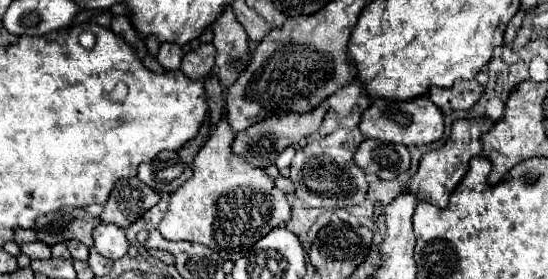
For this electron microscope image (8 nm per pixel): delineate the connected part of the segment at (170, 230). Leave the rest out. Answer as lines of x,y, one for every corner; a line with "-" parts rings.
223,113
215,131
211,133
211,137
201,147
201,151
193,161
193,177
169,195
169,209
157,227
161,235
169,241
203,243
215,249
215,253
221,255
221,259
229,261
237,261
239,257
243,257
243,253
247,253
247,249
251,249
255,241
265,237
271,229
283,227
291,219
291,205
287,203
287,195
275,187
275,181
265,173
265,169
259,169
243,161
241,157
235,157
235,153
231,153
233,139
235,133
227,123
227,113

